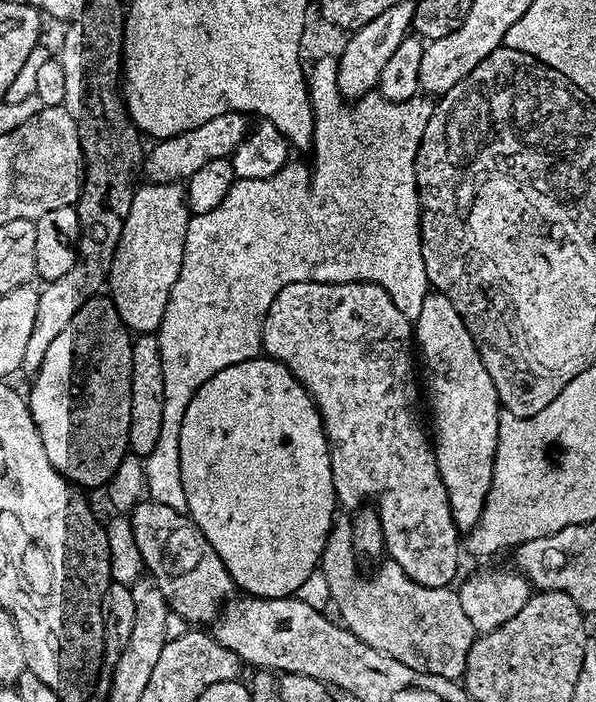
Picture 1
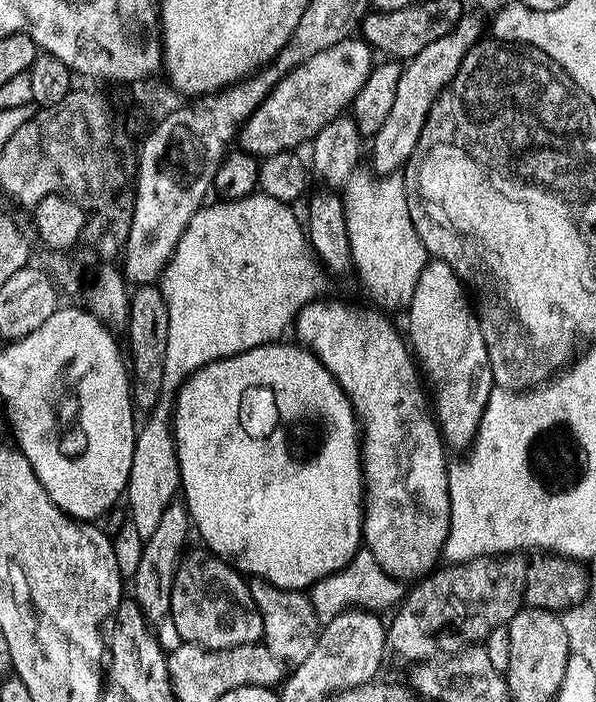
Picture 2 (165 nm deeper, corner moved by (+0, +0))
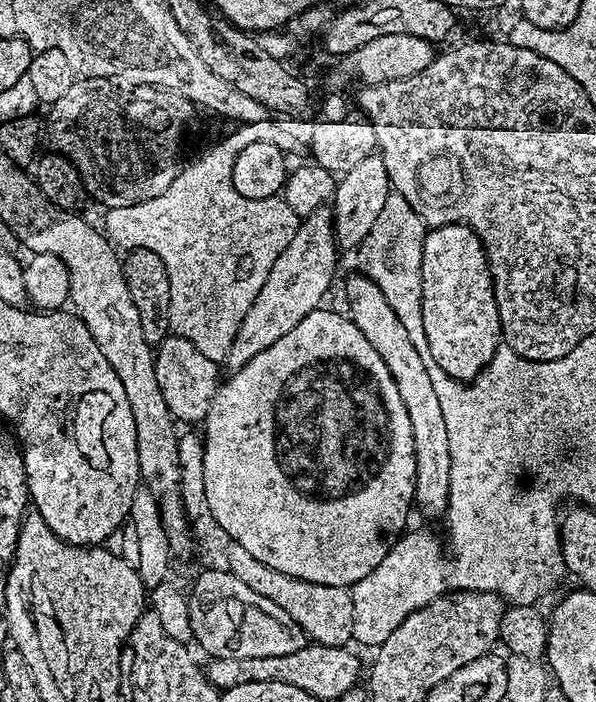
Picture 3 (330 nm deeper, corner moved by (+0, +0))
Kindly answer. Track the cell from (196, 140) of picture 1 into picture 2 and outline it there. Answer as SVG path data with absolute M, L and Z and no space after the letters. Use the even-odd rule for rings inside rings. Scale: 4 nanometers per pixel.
M349 38L330 46L330 50L322 50L322 54L314 54L314 58L299 64L293 72L287 72L278 82L278 86L270 90L270 94L261 102L258 110L254 110L254 114L250 114L250 118L246 118L246 122L240 125L238 129L239 151L249 152L251 156L263 158L279 152L299 149L299 144L307 145L313 141L328 122L341 115L351 105L358 90L362 90L366 78L374 67L372 56L374 57L374 49L365 40Z

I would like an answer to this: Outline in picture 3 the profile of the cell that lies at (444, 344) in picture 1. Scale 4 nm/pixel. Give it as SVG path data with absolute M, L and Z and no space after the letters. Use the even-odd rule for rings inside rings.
M441 224L424 237L422 330L434 362L461 382L475 380L501 347L500 315L488 259L475 230L465 224Z

